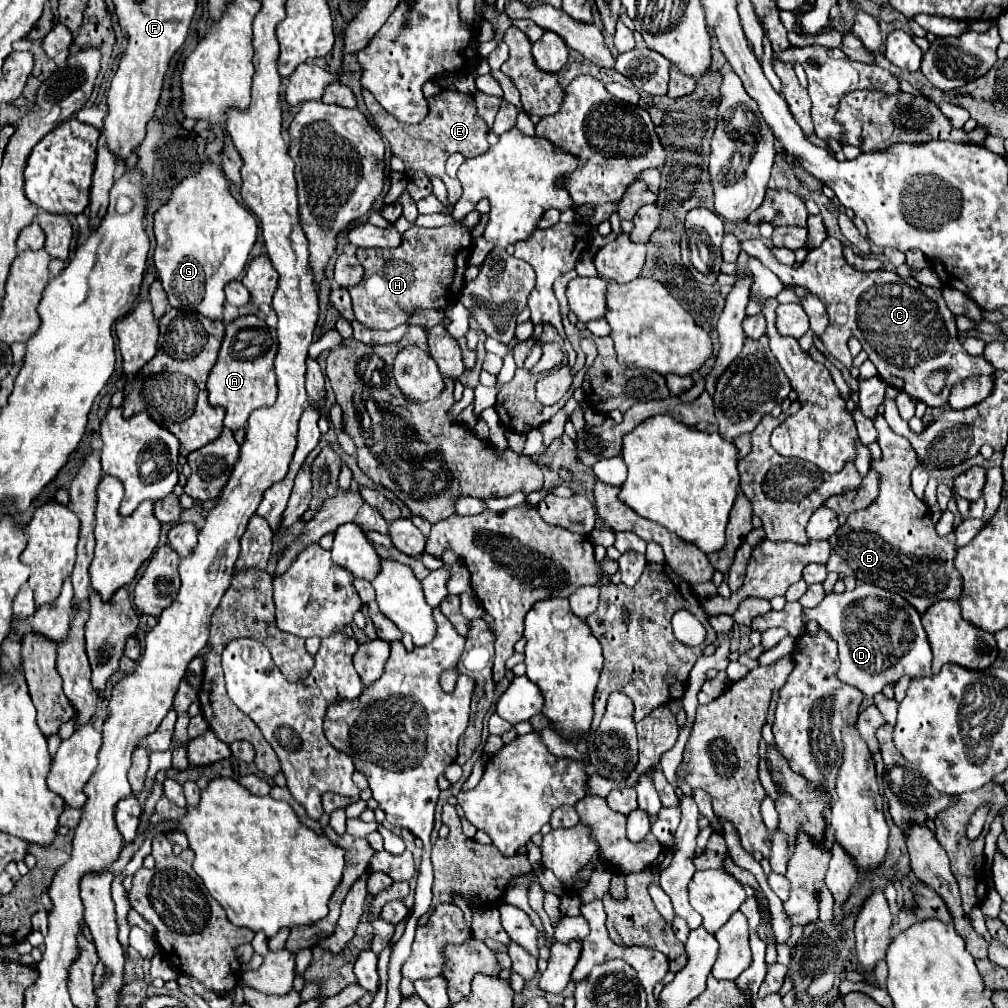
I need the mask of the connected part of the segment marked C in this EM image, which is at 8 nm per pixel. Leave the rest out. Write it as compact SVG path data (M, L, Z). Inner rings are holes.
M828 236L818 248L808 250L806 260L798 268L780 264L760 240L742 242L742 250L768 266L768 270L772 270L782 284L806 286L822 300L828 312L828 326L818 338L830 356L842 362L848 370L852 368L852 356L846 342L850 336L856 336L862 348L868 352L870 362L878 368L878 376L888 386L894 386L898 392L906 392L910 398L926 402L932 408L948 404L954 384L970 376L994 374L994 368L984 360L984 356L970 356L958 342L954 314L948 310L942 290L922 286L912 276L900 278L896 272L888 270L856 270L844 260L842 242L838 238ZM940 366L946 366L950 372L946 376L942 394L932 394L928 392L924 378Z

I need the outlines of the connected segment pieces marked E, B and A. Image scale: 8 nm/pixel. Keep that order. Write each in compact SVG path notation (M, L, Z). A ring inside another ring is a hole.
M362 90L362 96L368 106L368 112L372 114L376 122L376 128L390 142L392 154L400 156L406 162L406 168L422 168L422 156L424 156L424 168L430 172L434 170L442 178L442 182L448 188L448 202L456 204L462 194L462 188L458 180L448 178L448 174L444 172L444 164L448 156L454 152L460 152L468 158L468 156L480 156L488 150L488 142L486 142L488 126L476 114L474 96L462 94L456 90L440 90L436 96L428 98L428 108L430 108L428 116L422 122L418 122L418 126L406 126L404 122L398 122L392 114L386 114L386 110L376 102L376 98L372 98L368 90Z
M876 416L874 426L878 430L878 444L882 448L882 460L872 460L872 468L880 472L880 494L866 510L858 510L856 514L850 514L848 520L836 530L836 534L830 536L832 554L826 566L828 570L844 572L844 576L856 576L860 582L868 582L884 590L896 592L902 598L906 598L920 614L924 614L934 602L958 600L962 594L962 578L952 564L956 556L954 534L948 534L944 538L936 534L928 504L918 500L910 488L910 472L918 466L916 450L910 446L906 438L890 430L884 416Z
M238 316L226 326L218 360L208 376L208 400L210 406L222 406L226 410L224 426L232 432L246 426L252 410L276 402L276 346L278 342L268 328L252 326L252 316ZM242 322L246 322L246 328L242 328Z

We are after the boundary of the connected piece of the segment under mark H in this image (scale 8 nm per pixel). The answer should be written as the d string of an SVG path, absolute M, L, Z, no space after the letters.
M456 224L436 228L413 226L404 232L398 248L358 248L356 258L364 266L364 280L350 288L356 318L368 328L392 330L404 324L418 308L446 310L460 296L470 250L470 230Z

